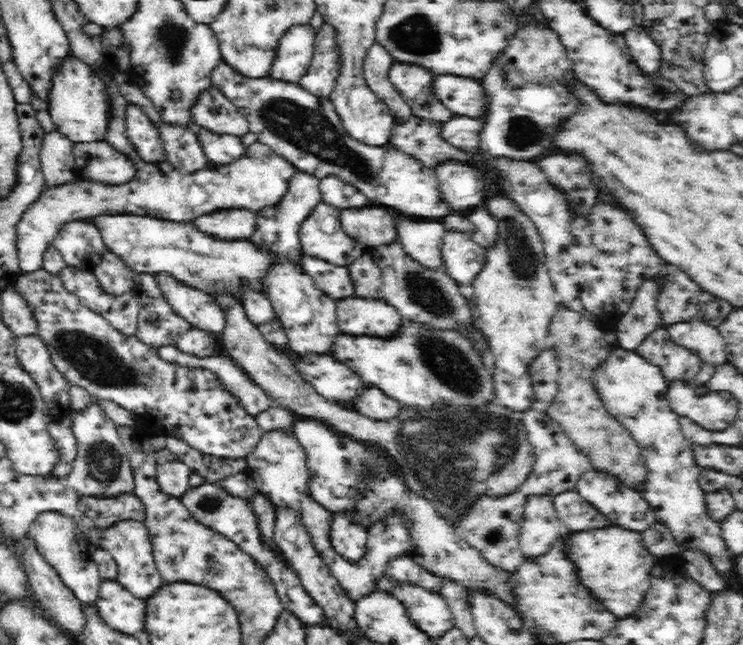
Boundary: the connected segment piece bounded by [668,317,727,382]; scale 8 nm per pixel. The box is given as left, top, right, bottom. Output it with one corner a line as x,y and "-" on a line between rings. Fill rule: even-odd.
697,317
670,326
668,332
674,341
692,347
703,356
705,366
694,377
696,382
708,382
718,366
727,364
726,343
719,327

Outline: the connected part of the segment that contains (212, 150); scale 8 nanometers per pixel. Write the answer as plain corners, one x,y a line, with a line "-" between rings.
190,125
201,138
204,152
211,165
225,165
238,158
247,146
242,142
241,136
233,134
216,134
209,130

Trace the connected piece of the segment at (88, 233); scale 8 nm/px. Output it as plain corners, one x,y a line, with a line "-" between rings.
90,220
73,221
63,225
52,247
68,265
91,270
102,260
107,245
101,228

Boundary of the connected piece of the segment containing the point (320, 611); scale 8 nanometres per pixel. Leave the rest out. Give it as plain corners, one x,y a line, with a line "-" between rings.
218,482
198,483
191,486
180,498
194,517
198,517
202,523
226,535
259,564
266,576
274,583
283,608
292,610
307,625
331,628
326,611
310,596
295,568
284,558
278,546
273,541
268,541
266,533
262,533
260,517
247,498
230,493
222,483

